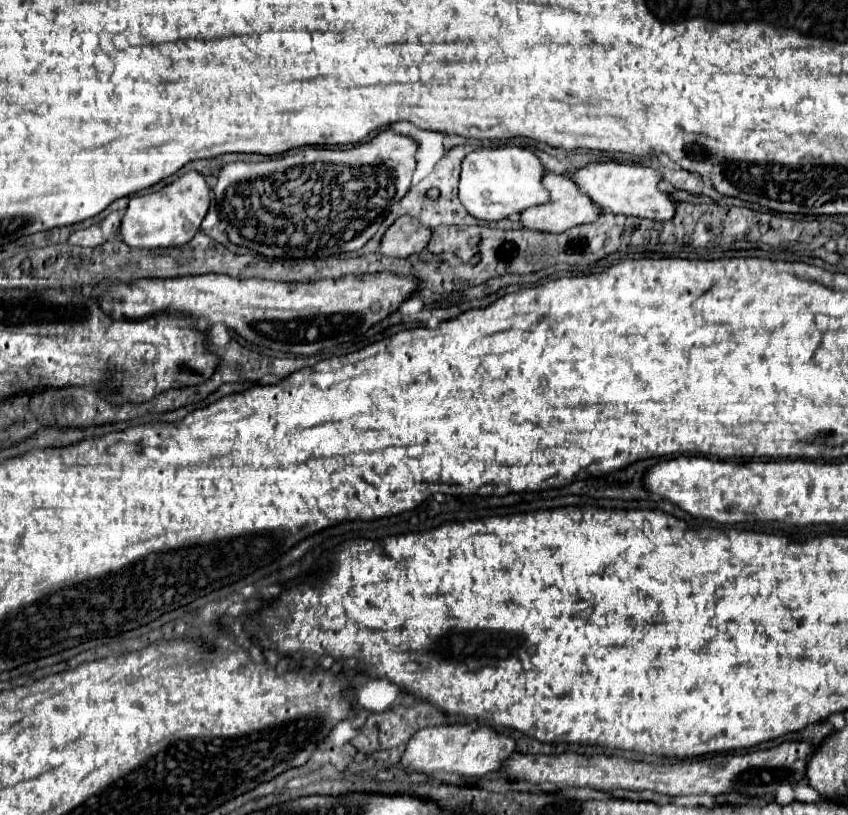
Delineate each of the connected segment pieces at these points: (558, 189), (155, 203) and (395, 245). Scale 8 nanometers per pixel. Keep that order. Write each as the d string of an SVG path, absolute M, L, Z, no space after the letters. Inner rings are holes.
M549 172L545 178L543 178L543 184L547 186L547 190L551 192L551 200L547 204L541 204L541 206L533 206L533 208L527 208L523 214L521 214L521 222L525 228L533 228L533 230L541 230L541 232L565 232L573 226L579 226L579 224L591 224L597 220L599 216L599 208L595 208L595 204L591 202L589 196L581 194L577 184L571 180L571 176L567 174L553 174Z
M187 172L165 192L151 192L145 196L135 196L129 200L129 206L121 218L119 234L121 240L131 248L177 248L187 244L201 226L201 220L209 208L209 188L201 174Z
M401 216L385 232L381 240L381 254L393 258L407 258L419 254L431 240L431 228L415 220L413 216Z

